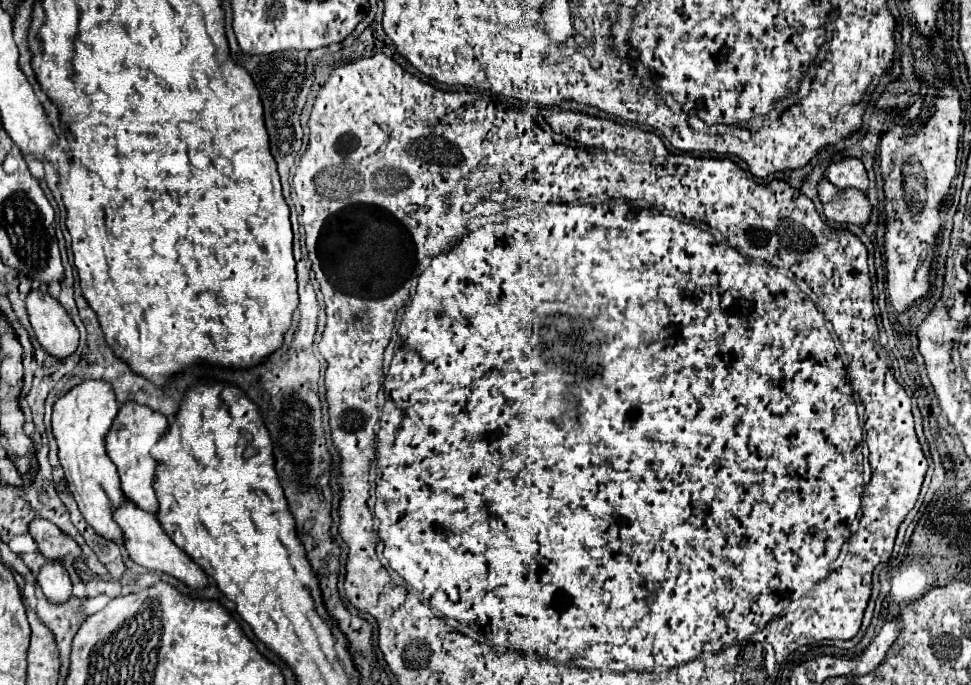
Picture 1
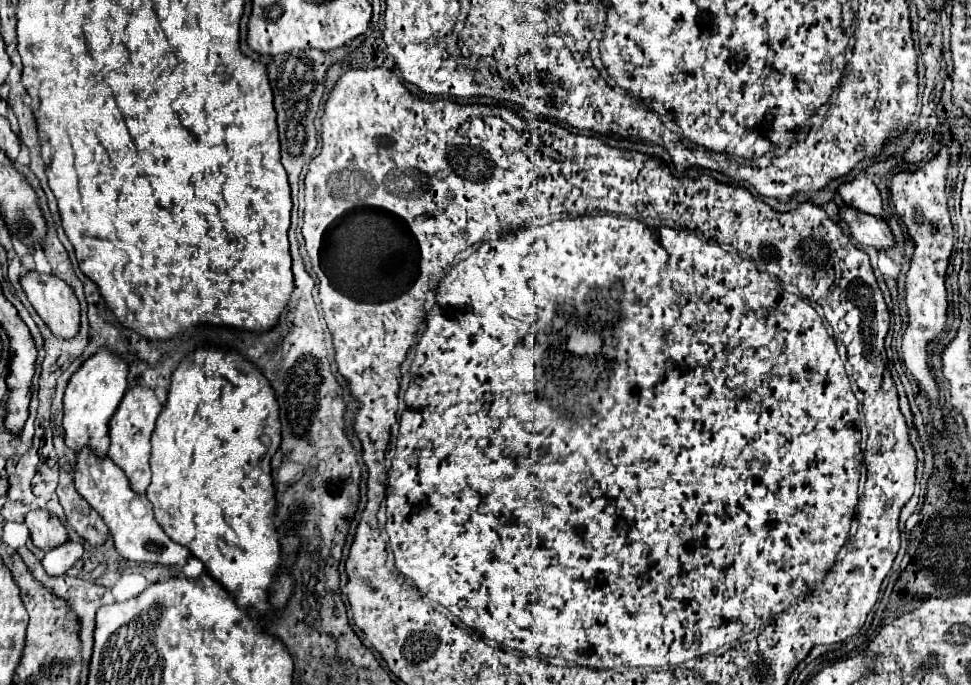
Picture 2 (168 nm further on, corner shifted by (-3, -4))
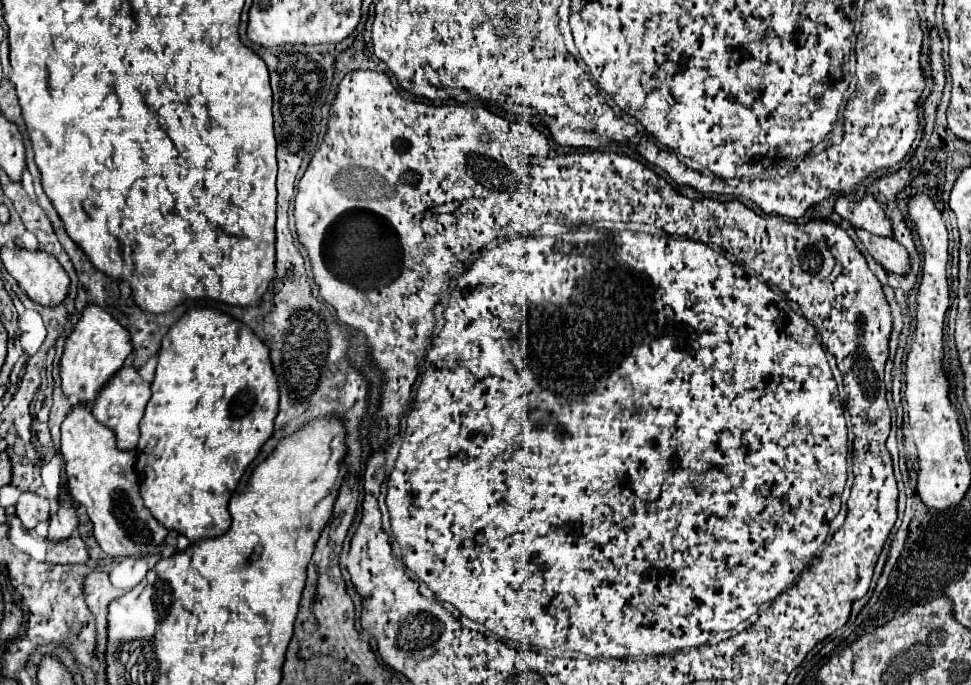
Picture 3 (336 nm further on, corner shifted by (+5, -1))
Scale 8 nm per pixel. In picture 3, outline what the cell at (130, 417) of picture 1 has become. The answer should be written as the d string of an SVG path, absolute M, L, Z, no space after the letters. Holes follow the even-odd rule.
M123 367L115 379L111 379L105 387L103 393L99 393L95 405L91 407L95 419L109 427L115 433L117 447L119 449L137 449L139 441L139 421L145 413L145 405L151 399L151 385L139 377L139 373L133 367Z

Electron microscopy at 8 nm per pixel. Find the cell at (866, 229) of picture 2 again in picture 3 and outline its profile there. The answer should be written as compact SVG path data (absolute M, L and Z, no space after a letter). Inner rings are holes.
M855 229L857 237L869 251L869 255L891 273L907 273L909 271L909 255L901 243L897 243L893 237L875 237L867 233L865 229Z

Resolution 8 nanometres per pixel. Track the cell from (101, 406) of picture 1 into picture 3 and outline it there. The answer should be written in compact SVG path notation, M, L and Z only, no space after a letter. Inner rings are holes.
M89 305L77 327L73 329L73 333L67 337L65 341L65 353L61 357L61 389L63 389L63 395L65 397L77 397L79 403L87 403L87 405L93 405L95 399L99 397L101 389L109 383L109 379L125 365L125 359L131 355L131 339L129 339L129 333L125 327L121 327L107 311L95 307L95 305Z

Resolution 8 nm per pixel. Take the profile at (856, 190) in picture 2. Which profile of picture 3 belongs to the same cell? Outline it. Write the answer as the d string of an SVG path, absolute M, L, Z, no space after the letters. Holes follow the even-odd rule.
M865 193L863 199L855 201L849 197L837 197L835 201L835 211L847 219L853 227L865 229L875 235L891 235L891 221L883 213L881 205L871 193Z

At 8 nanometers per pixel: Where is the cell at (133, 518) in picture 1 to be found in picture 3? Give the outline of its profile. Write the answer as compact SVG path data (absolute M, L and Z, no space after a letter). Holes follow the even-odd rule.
M73 405L61 425L61 453L65 457L71 497L87 509L99 547L111 557L155 553L167 539L167 529L149 513L139 493L133 451L119 451L115 435L99 425L89 405Z

